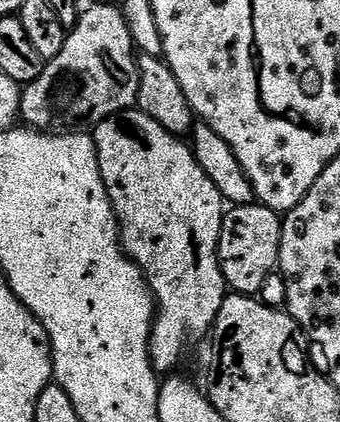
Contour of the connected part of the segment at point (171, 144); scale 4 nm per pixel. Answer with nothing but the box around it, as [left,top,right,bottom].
[94,109,230,373]

